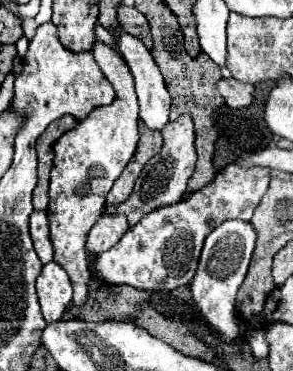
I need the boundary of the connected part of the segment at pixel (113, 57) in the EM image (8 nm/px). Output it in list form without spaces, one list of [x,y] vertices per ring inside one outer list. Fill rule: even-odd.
[[[97,42],[93,48],[93,58],[97,60],[101,72],[115,88],[115,100],[109,106],[95,108],[77,128],[65,132],[53,146],[55,160],[51,170],[51,184],[49,184],[49,208],[47,218],[51,226],[51,242],[55,248],[55,262],[69,274],[75,294],[73,304],[83,306],[85,298],[89,296],[89,282],[91,274],[87,268],[87,250],[85,250],[85,236],[89,234],[91,226],[103,214],[105,196],[109,194],[115,178],[123,172],[127,162],[133,158],[137,148],[137,120],[139,120],[139,106],[133,86],[133,76],[123,62],[123,58],[107,44]]]

